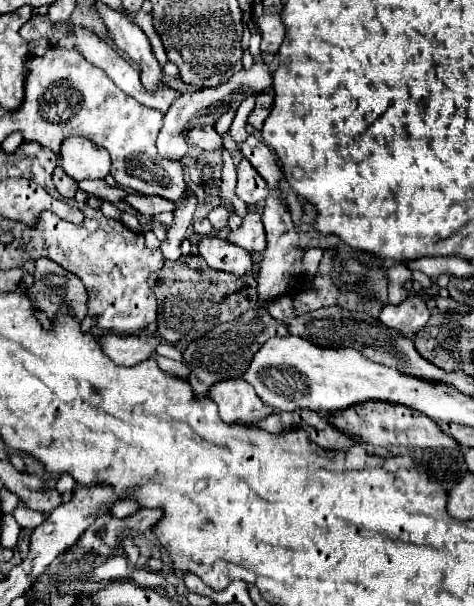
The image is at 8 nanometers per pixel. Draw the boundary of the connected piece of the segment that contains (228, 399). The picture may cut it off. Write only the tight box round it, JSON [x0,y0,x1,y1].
[208,378,272,424]

